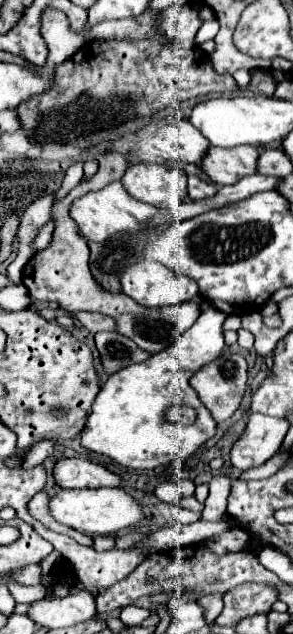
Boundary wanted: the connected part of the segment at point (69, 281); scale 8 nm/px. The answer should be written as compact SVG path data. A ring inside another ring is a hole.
M109 150L97 156L99 170L93 178L87 182L81 182L75 186L65 198L57 200L51 208L51 220L53 220L53 238L45 250L35 252L35 256L27 262L25 274L23 274L23 286L29 290L29 296L39 302L57 302L61 310L65 312L77 312L77 310L89 310L89 312L101 312L105 316L111 316L117 322L117 332L125 334L129 340L133 340L141 350L149 354L157 354L171 346L183 330L189 330L193 322L199 318L199 308L193 302L181 302L177 306L165 306L165 308L147 308L133 298L125 296L123 292L109 292L103 290L103 286L93 278L89 270L89 246L83 236L79 236L75 222L69 216L69 206L75 198L83 196L89 190L99 190L105 184L119 180L127 168L125 158L117 150Z

